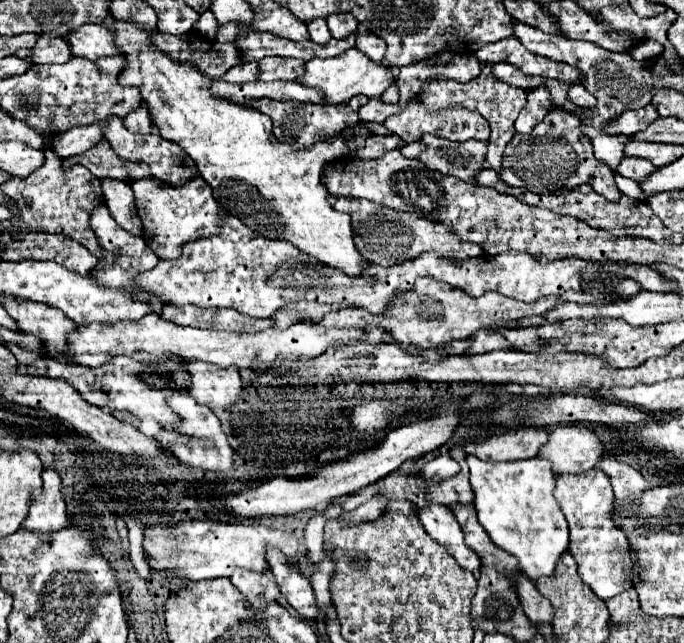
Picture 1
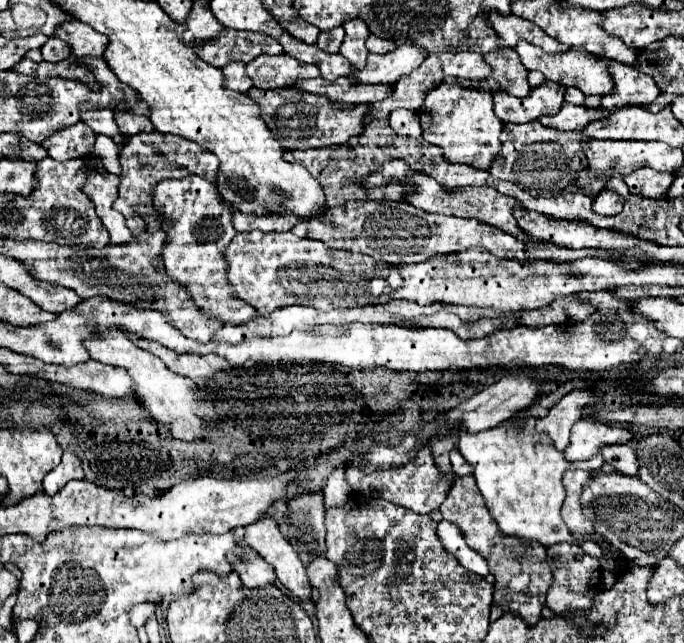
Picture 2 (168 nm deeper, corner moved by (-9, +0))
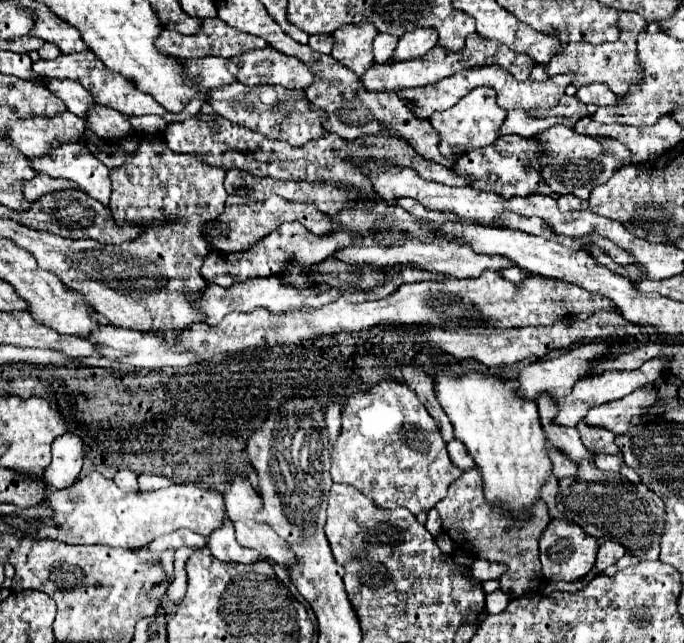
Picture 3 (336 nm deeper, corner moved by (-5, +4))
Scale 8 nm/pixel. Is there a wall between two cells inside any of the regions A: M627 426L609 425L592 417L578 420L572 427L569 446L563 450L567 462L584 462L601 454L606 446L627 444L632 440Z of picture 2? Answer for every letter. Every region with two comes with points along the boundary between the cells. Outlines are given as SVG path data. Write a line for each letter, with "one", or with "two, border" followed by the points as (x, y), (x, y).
A: one

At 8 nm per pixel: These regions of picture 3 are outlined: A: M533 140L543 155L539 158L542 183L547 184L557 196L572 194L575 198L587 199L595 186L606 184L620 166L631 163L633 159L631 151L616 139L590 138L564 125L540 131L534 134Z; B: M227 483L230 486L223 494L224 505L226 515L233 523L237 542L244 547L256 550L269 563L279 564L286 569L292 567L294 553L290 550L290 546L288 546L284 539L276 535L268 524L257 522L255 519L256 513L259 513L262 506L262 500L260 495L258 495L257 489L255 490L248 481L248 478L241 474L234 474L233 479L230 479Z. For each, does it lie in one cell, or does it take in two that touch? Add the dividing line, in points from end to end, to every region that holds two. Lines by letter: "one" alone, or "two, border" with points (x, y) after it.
A: one
B: one

